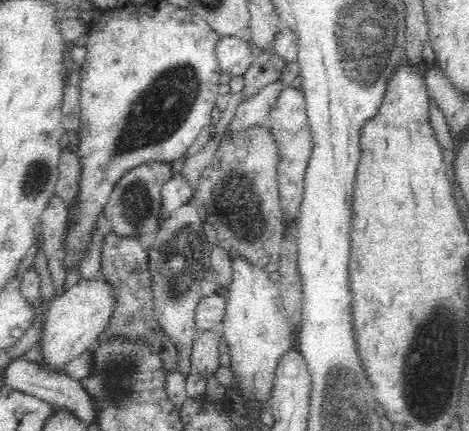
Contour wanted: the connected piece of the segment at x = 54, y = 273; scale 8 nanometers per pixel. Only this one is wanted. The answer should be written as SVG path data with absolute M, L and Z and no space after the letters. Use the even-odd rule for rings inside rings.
M54 195L47 204L41 218L40 231L44 240L44 254L48 258L48 272L54 283L53 298L59 297L67 288L68 268L65 260L66 236L70 228L66 203Z

